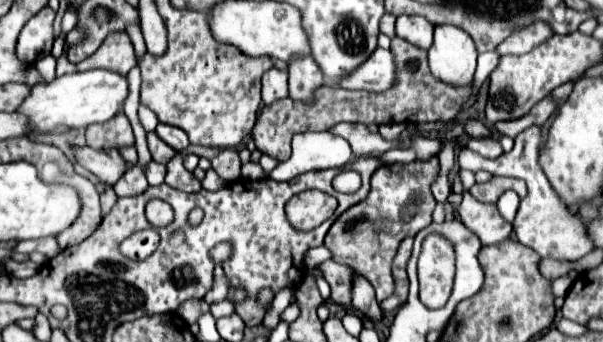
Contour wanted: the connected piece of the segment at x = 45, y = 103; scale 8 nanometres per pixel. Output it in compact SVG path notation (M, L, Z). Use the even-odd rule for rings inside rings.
M88 70L88 72L66 74L54 78L52 82L30 86L30 94L24 98L24 102L18 106L16 112L24 114L26 120L30 120L30 132L26 136L32 138L50 134L58 126L86 128L88 124L108 122L124 104L126 96L128 96L128 82L124 76L110 70Z

